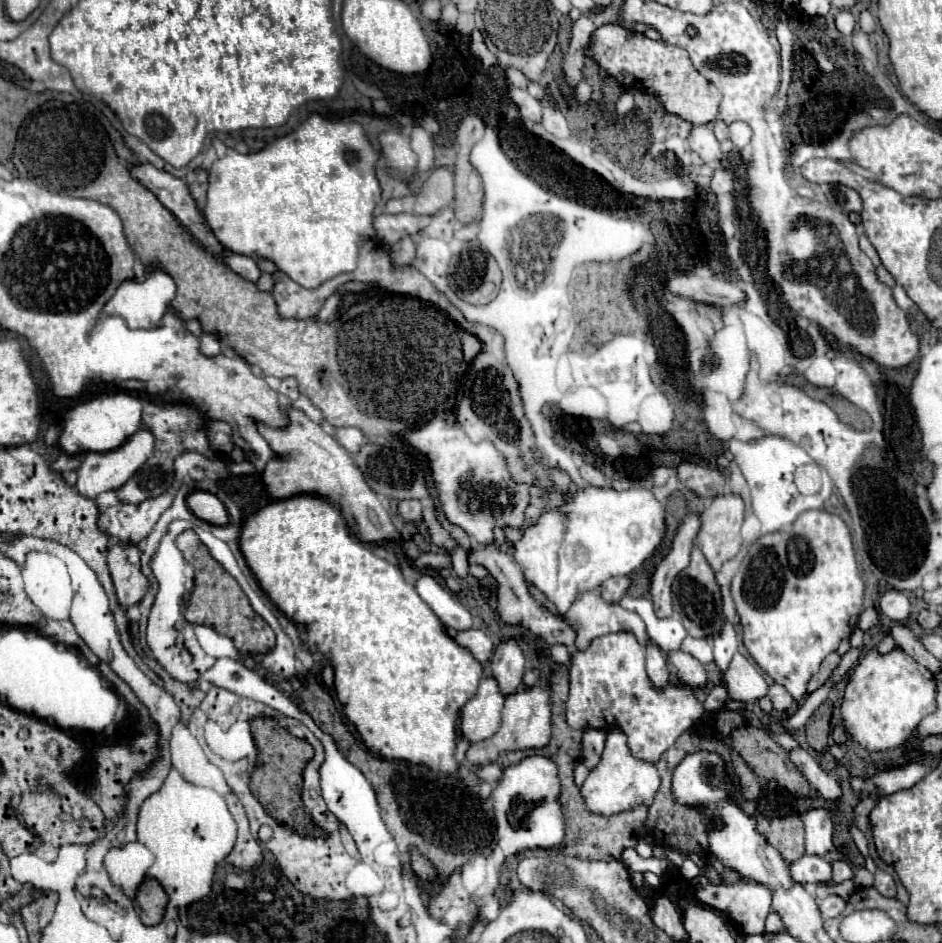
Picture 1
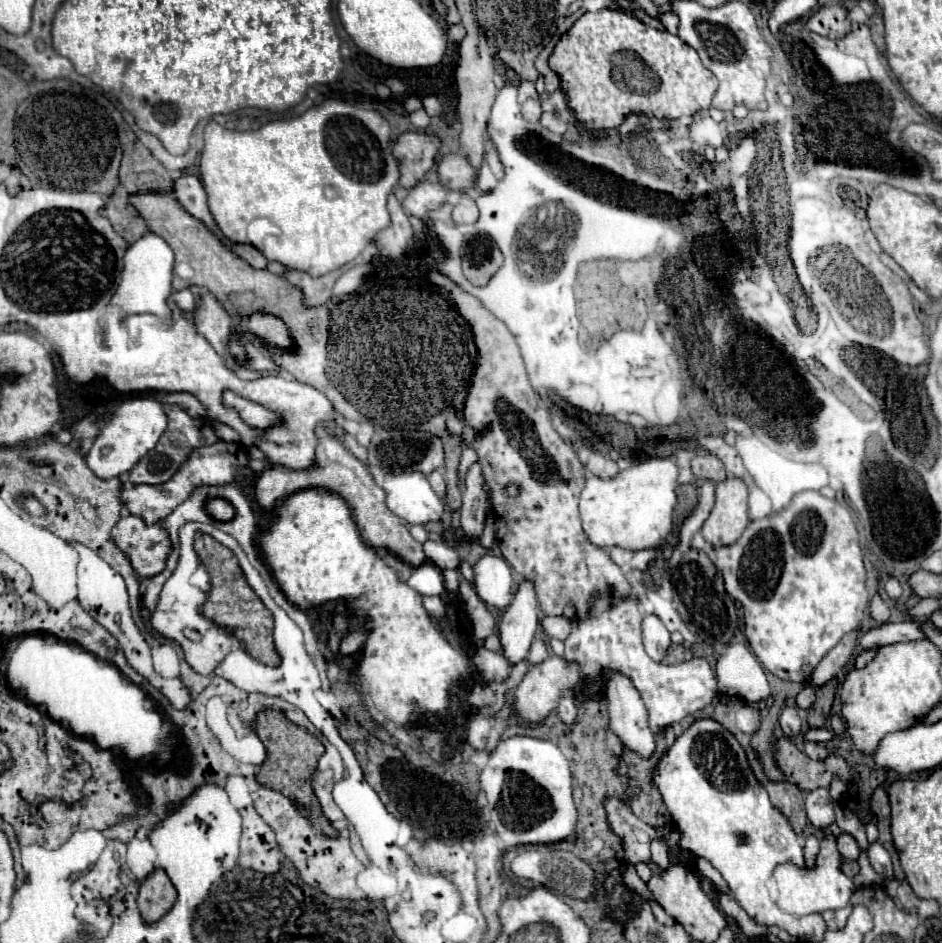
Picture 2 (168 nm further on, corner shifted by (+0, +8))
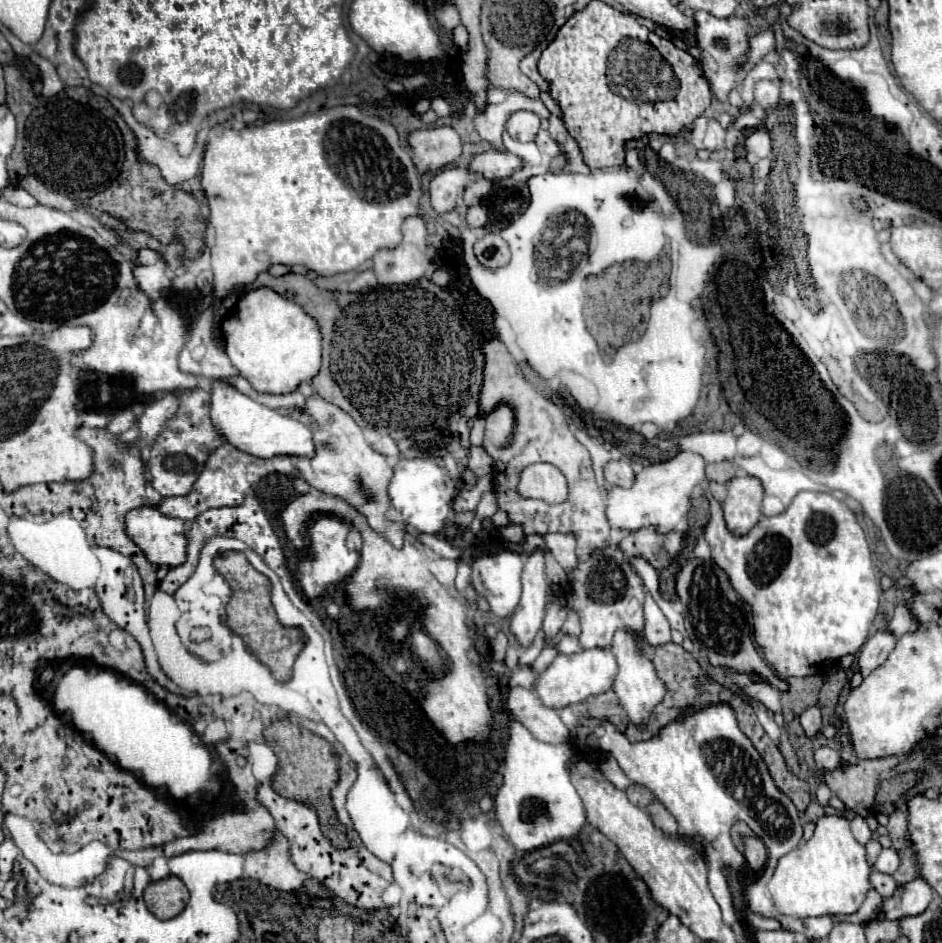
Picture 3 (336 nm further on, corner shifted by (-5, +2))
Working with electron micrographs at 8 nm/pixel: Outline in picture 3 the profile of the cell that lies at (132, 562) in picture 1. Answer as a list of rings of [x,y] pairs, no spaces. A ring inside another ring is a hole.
[[[139,507],[127,513],[125,527],[131,541],[141,549],[145,559],[155,567],[171,569],[171,567],[179,567],[185,561],[185,533],[187,533],[185,521],[165,517],[155,507]]]

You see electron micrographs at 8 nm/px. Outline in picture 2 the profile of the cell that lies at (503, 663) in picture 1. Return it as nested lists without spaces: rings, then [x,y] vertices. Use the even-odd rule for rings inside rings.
[[[522,581],[498,625],[504,657],[514,665],[528,655],[538,629],[538,601],[532,581]]]

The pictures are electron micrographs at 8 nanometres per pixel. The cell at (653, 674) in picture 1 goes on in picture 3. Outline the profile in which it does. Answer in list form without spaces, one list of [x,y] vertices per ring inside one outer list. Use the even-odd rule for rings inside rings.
[[[651,595],[645,597],[645,639],[651,647],[671,643],[669,621],[657,607],[657,603],[651,599]]]

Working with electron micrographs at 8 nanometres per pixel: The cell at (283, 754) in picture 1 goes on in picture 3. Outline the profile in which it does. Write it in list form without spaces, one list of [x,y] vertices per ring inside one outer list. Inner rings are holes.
[[[291,719],[273,721],[263,731],[263,735],[265,735],[267,745],[275,751],[275,755],[279,759],[277,773],[273,775],[273,781],[271,781],[273,791],[277,791],[279,795],[285,795],[287,799],[301,801],[301,803],[317,809],[319,813],[323,813],[323,817],[325,817],[323,835],[329,839],[329,833],[331,833],[331,843],[335,847],[349,847],[349,841],[345,839],[345,829],[339,827],[339,821],[335,817],[331,797],[329,797],[329,793],[337,781],[337,763],[339,763],[337,753],[333,751],[333,745],[329,741],[325,741],[323,737],[291,723]]]

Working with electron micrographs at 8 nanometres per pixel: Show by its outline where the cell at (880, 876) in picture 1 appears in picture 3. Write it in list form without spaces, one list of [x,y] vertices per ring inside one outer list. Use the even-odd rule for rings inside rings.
[[[893,847],[889,849],[883,849],[875,861],[875,869],[879,873],[887,873],[887,875],[893,875],[899,867],[899,857],[897,857],[897,851],[893,851]]]

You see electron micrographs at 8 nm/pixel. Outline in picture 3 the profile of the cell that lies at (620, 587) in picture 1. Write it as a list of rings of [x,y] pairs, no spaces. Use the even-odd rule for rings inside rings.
[[[647,527],[635,533],[627,533],[619,541],[619,549],[627,555],[629,561],[635,557],[643,557],[655,569],[659,569],[659,567],[667,567],[669,561],[679,553],[681,539],[683,539],[681,533],[659,535],[657,531],[653,531],[653,527]]]

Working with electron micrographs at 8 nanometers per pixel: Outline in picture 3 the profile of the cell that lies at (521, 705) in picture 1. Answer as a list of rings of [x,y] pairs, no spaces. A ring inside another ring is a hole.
[[[589,649],[589,651],[579,651],[575,655],[559,653],[553,659],[553,663],[537,677],[533,687],[545,707],[563,709],[563,707],[569,707],[571,703],[581,703],[591,695],[609,691],[613,685],[615,673],[617,673],[617,663],[609,649]]]

